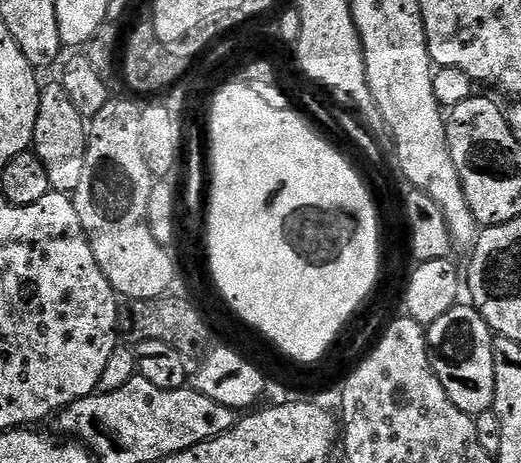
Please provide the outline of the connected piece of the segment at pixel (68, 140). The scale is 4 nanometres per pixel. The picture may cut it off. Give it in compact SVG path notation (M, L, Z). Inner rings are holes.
M59 83L46 84L41 90L39 115L35 119L31 149L47 170L47 179L52 192L70 195L76 193L79 182L83 179L86 140L86 118L81 117L79 111L75 111L71 99L67 99L67 91Z

